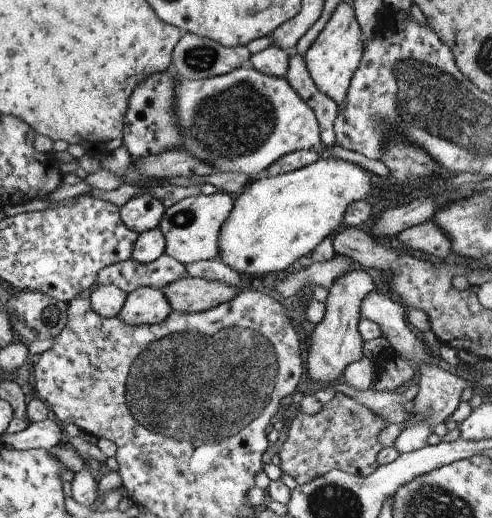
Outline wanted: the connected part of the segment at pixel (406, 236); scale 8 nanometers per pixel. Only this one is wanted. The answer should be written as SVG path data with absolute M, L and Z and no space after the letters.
M431 220L404 229L394 240L412 251L422 251L443 261L450 251L448 237Z

